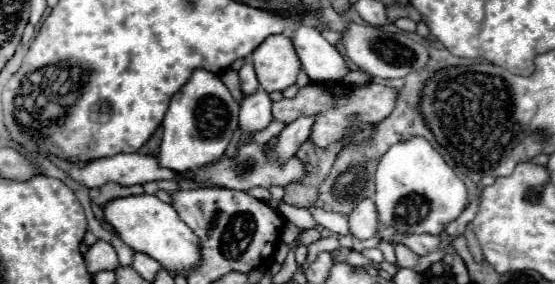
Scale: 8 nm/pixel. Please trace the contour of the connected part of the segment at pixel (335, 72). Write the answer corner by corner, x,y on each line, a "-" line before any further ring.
300,25
290,37
300,63
314,83
342,81
348,67
334,45
330,45
316,27

